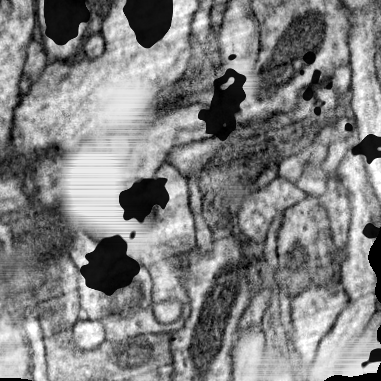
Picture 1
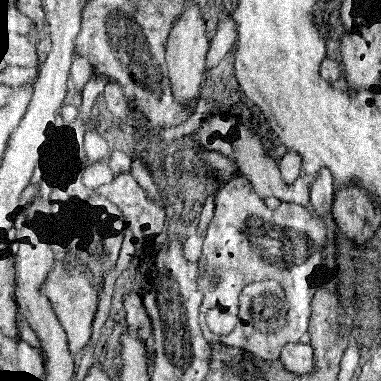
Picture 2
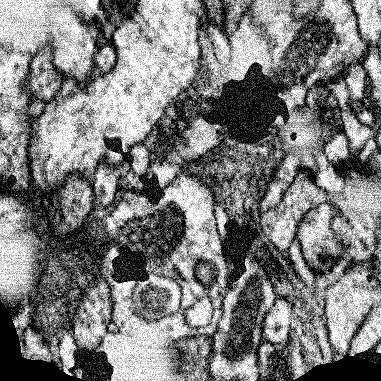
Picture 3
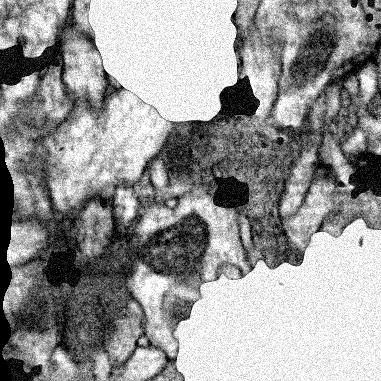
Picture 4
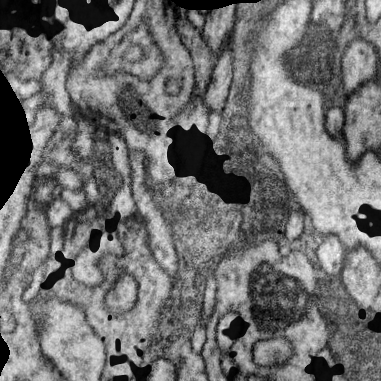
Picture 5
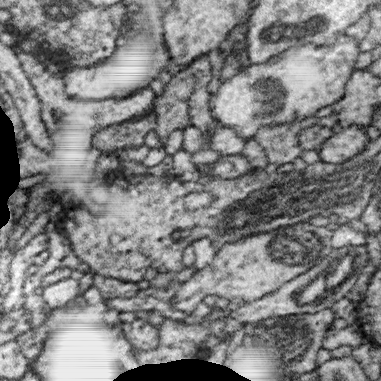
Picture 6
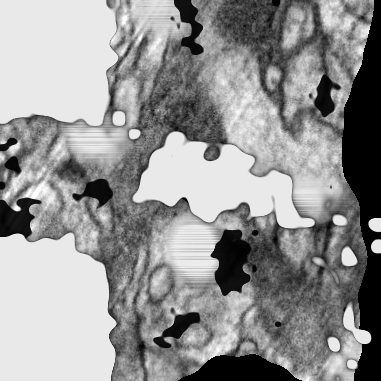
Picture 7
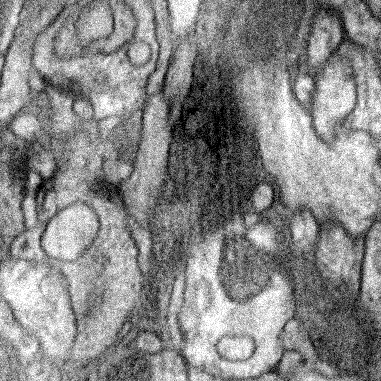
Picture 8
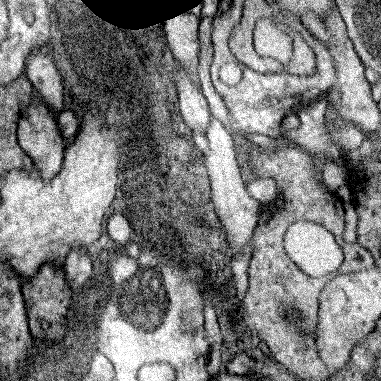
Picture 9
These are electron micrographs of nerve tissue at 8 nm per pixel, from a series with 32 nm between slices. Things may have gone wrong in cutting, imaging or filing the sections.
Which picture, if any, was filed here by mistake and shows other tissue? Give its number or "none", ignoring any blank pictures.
6

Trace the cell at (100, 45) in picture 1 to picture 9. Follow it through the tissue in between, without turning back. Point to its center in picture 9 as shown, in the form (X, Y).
(67, 123)

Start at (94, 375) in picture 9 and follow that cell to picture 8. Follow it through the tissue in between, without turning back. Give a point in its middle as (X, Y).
(294, 338)

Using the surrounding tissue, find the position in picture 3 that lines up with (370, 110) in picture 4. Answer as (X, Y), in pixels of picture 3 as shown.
(356, 113)

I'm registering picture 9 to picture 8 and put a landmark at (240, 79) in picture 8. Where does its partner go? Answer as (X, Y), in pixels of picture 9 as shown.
(131, 108)

